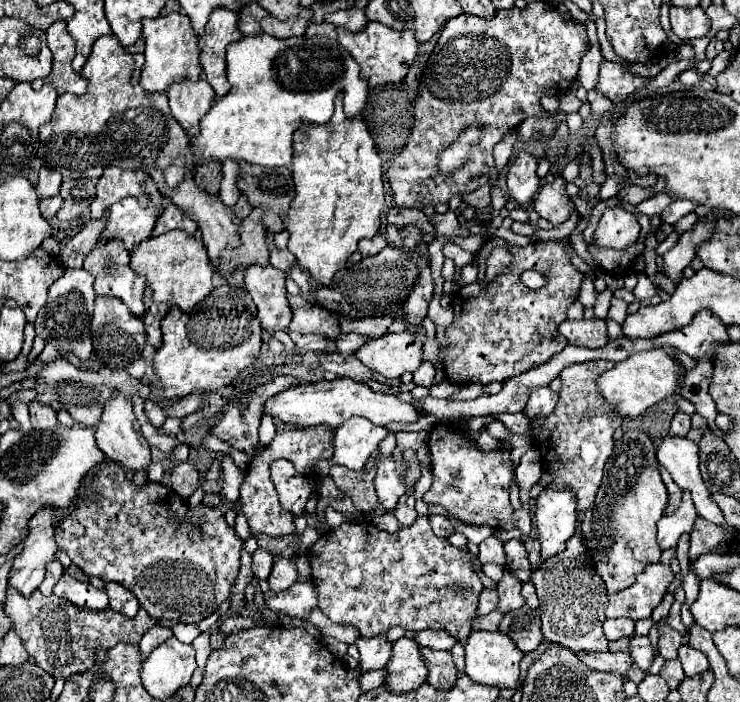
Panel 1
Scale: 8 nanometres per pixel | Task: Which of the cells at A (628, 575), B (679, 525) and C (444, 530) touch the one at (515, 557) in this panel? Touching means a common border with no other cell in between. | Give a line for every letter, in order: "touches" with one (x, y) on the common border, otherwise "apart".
A: apart
B: apart
C: apart

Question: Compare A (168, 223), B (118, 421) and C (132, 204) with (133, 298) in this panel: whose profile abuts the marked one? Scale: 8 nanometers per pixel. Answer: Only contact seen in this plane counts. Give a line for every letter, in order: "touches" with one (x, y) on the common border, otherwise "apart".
A: apart
B: apart
C: touches (121, 241)

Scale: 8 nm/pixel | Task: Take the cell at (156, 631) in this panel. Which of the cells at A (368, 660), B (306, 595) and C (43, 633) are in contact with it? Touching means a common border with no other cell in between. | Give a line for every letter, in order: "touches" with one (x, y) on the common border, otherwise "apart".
A: apart
B: apart
C: touches (145, 632)

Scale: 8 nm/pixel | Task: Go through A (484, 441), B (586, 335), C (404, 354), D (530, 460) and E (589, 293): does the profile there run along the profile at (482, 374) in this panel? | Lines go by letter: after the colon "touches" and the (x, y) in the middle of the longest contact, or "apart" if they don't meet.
A: apart
B: touches (560, 333)
C: apart
D: apart
E: touches (580, 286)

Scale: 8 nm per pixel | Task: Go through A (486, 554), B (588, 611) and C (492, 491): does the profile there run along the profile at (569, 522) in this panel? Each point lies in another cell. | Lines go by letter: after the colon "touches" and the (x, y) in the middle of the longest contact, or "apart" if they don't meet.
A: apart
B: touches (563, 550)
C: apart

